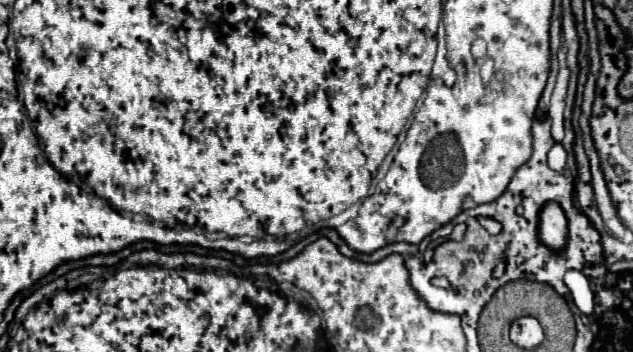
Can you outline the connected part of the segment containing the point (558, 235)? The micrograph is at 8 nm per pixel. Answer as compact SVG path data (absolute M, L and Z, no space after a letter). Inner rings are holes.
M556 201L545 203L540 209L538 239L554 253L562 253L568 243L568 219Z

